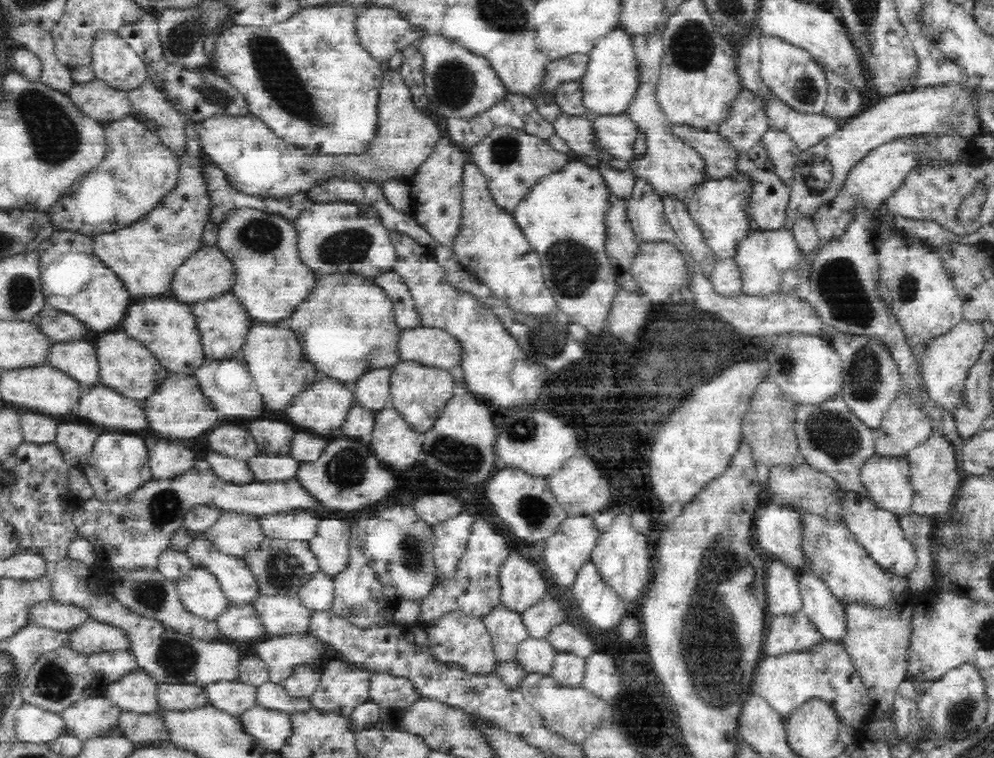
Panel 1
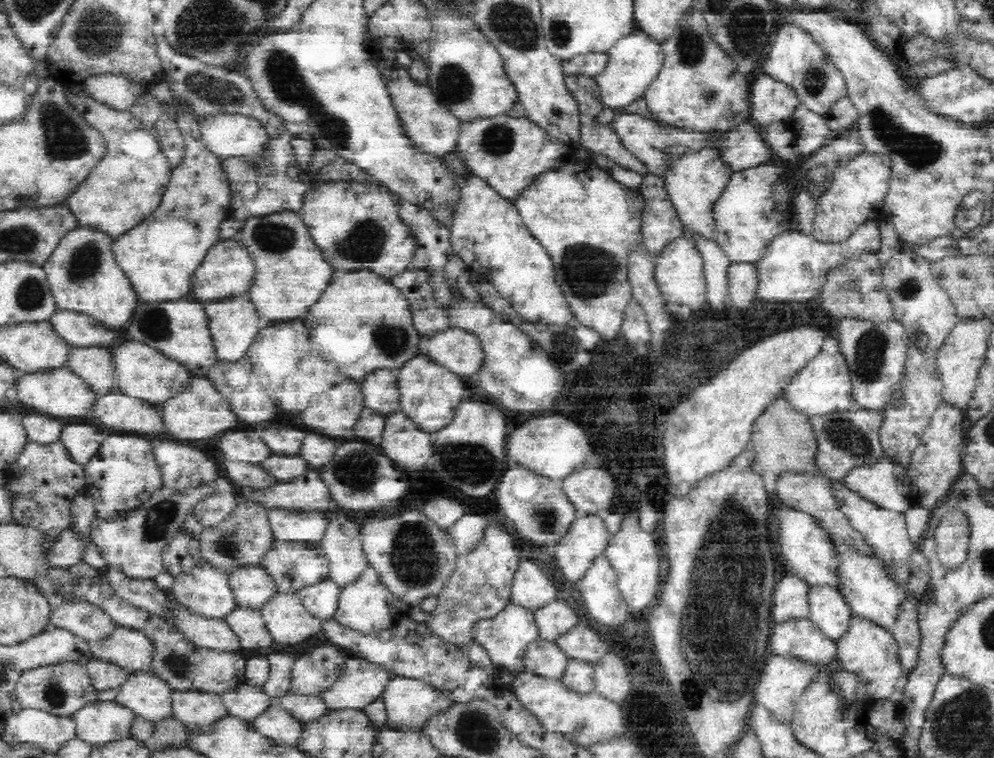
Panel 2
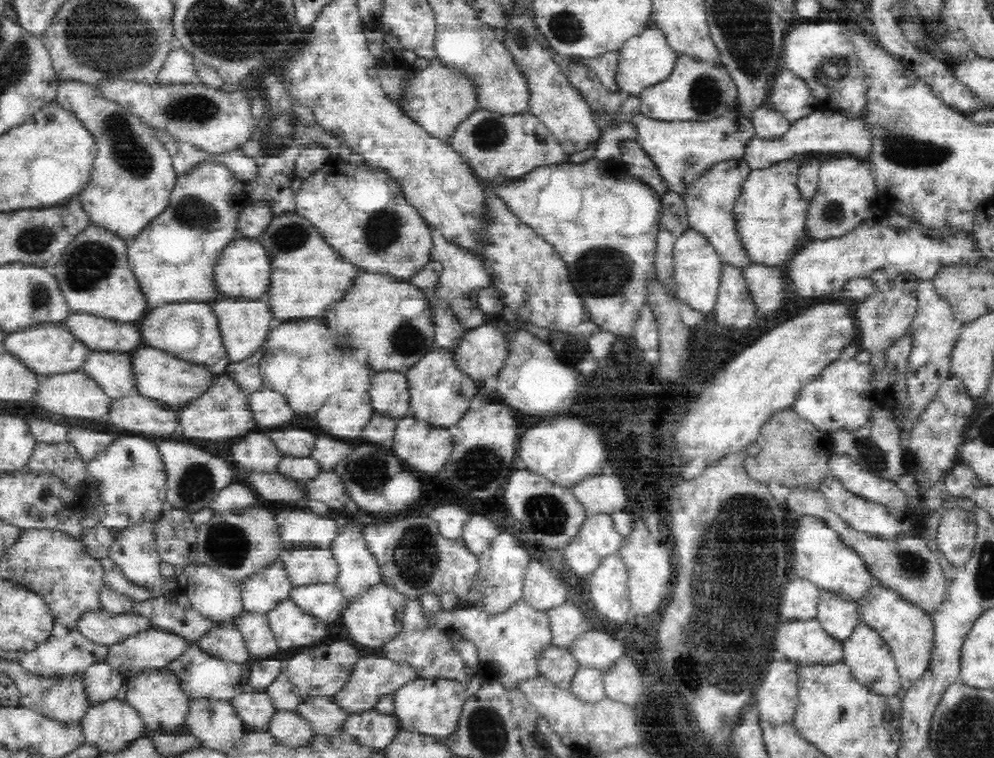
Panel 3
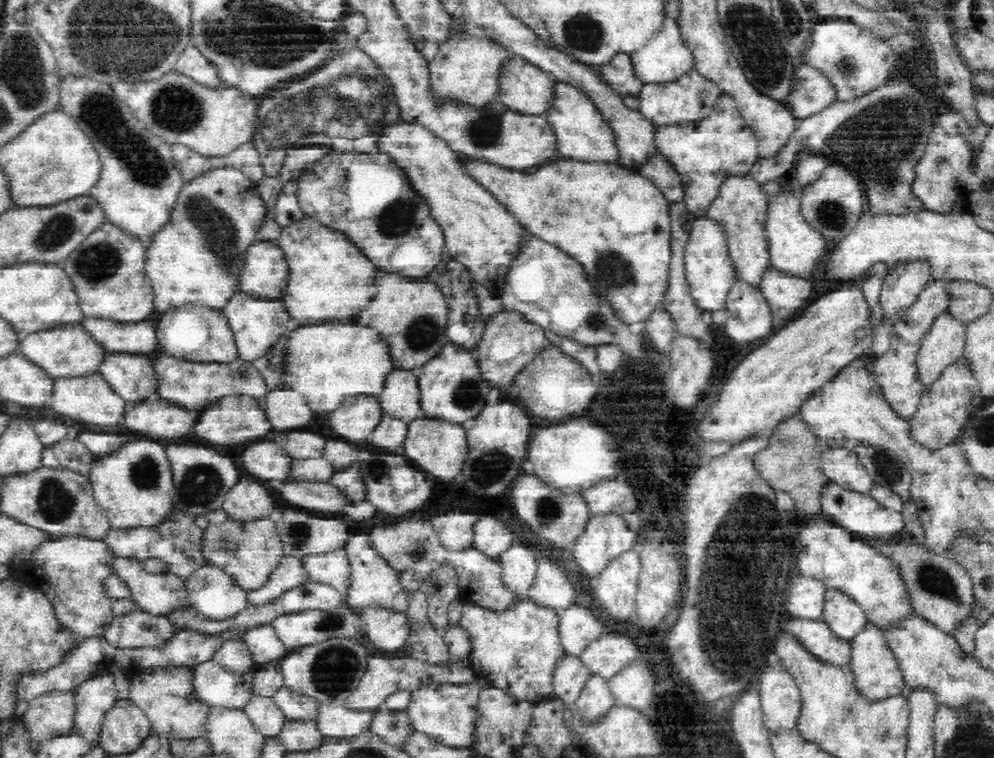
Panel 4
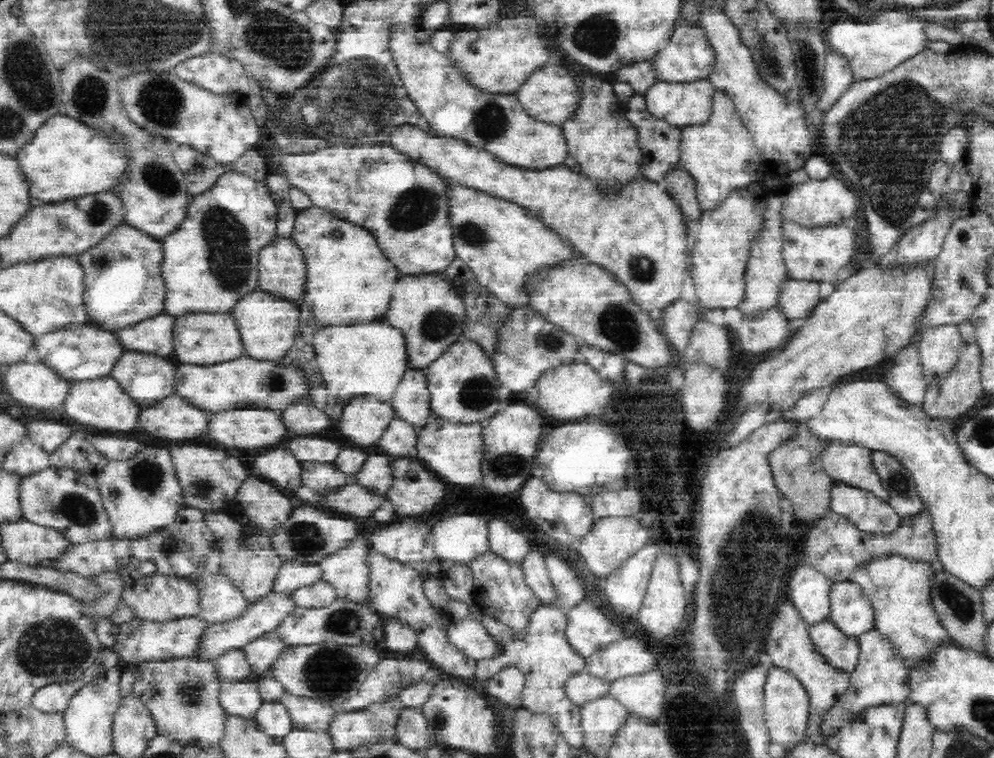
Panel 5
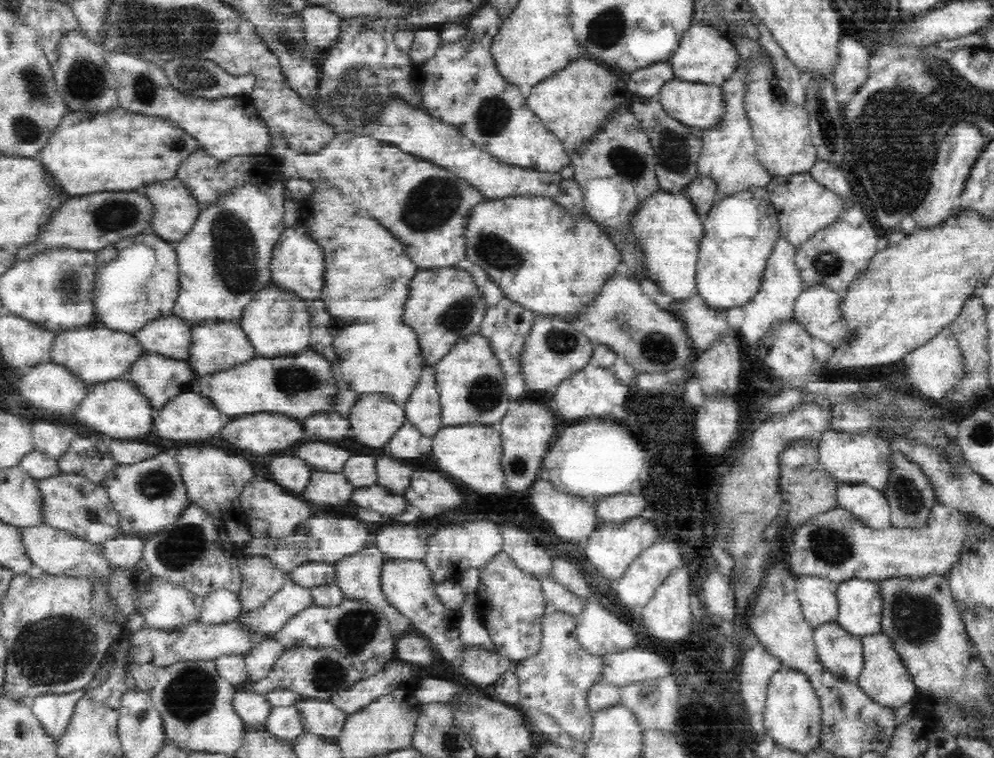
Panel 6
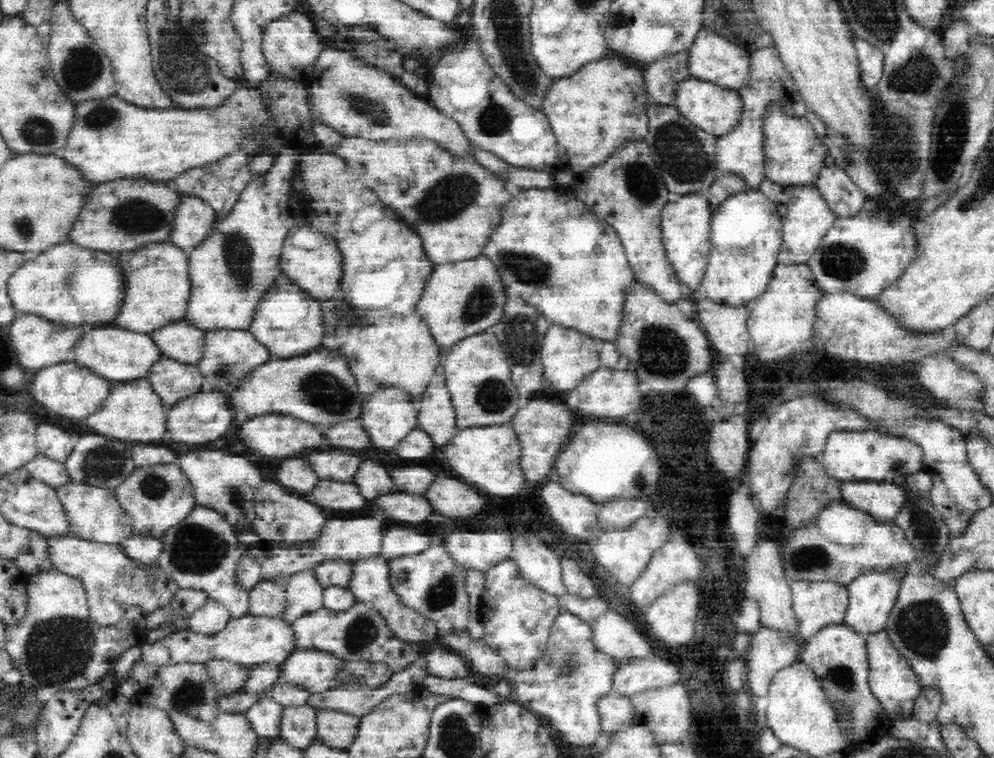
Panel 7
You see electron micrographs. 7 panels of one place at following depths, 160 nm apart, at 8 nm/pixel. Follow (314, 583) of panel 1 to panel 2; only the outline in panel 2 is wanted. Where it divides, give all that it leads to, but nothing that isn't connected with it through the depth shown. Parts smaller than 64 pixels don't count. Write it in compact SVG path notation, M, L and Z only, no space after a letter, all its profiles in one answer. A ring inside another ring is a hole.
M326 578L298 589L295 594L312 614L323 619L335 613L340 591L338 584Z

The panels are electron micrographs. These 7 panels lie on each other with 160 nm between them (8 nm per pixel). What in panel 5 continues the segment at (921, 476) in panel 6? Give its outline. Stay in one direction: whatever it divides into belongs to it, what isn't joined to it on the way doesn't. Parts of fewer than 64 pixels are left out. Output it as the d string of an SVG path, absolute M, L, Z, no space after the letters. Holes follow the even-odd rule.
M870 451L870 462L874 472L881 478L886 487L891 504L904 521L922 511L922 503L916 495L915 482L910 471L890 453Z

